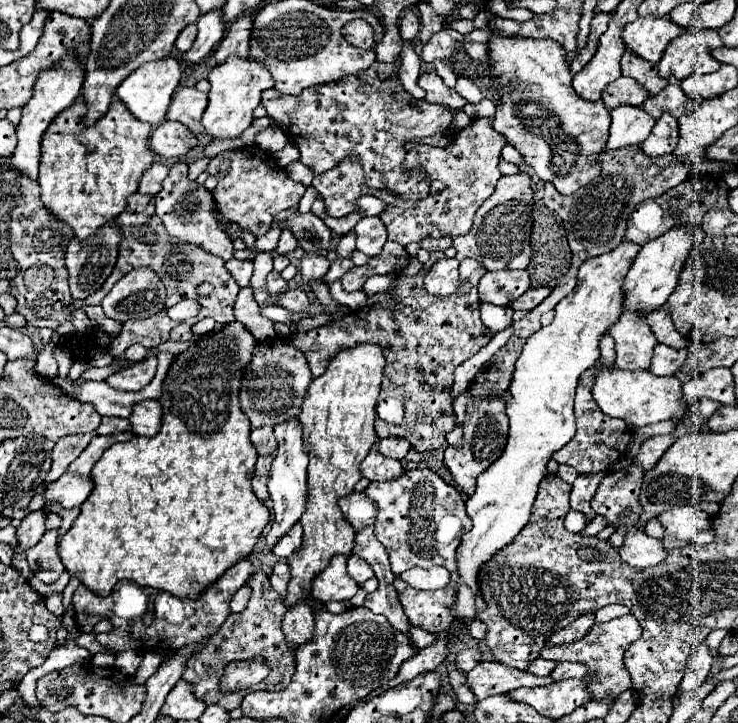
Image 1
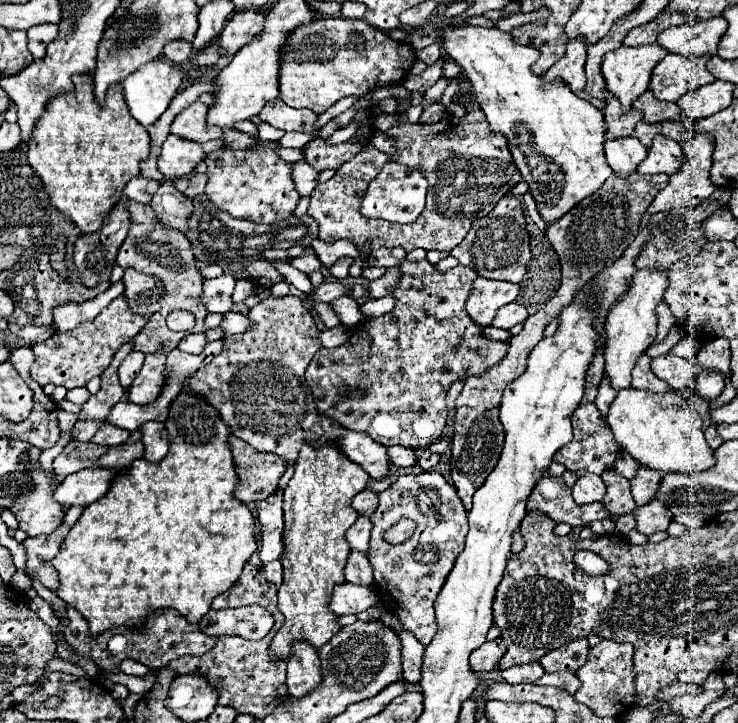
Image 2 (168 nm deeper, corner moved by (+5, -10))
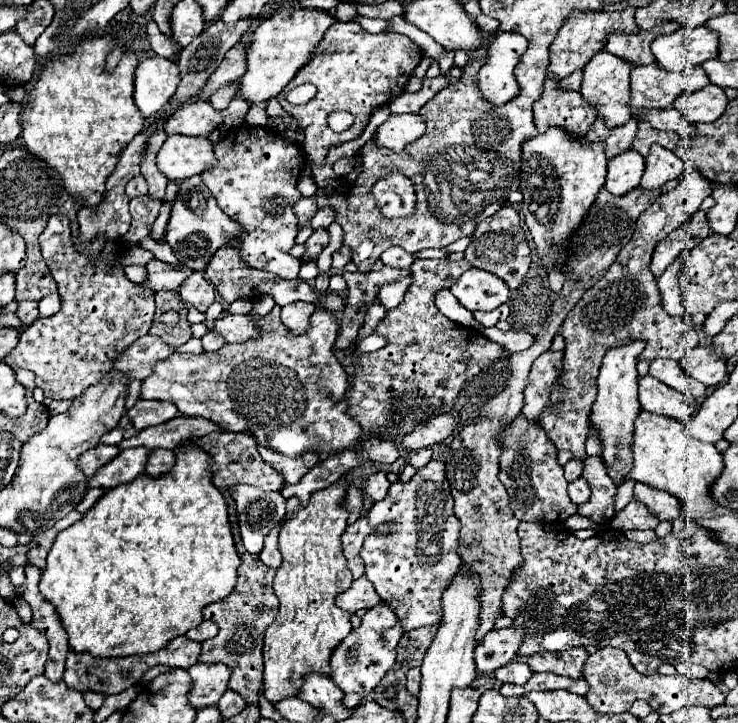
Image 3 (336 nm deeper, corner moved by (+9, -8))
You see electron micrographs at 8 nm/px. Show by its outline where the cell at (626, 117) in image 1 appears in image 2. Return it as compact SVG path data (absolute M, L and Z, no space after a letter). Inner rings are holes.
M636 137L610 139L604 145L606 161L618 175L630 175L636 171L638 163L646 157L644 145Z

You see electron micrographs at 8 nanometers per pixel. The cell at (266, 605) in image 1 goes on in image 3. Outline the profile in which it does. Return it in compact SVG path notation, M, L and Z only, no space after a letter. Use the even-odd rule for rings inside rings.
M240 553L240 567L238 567L238 579L232 589L232 593L212 603L204 609L204 619L210 619L218 625L218 635L202 643L202 655L200 661L206 663L224 663L232 669L232 677L228 687L240 693L248 703L256 703L258 695L262 691L262 645L264 645L264 631L278 615L278 599L272 589L274 569L268 569L258 555L252 553Z

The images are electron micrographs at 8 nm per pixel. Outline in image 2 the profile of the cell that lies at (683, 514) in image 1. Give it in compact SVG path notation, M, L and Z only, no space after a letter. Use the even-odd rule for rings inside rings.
M650 501L644 507L636 507L634 517L636 517L636 529L644 535L666 531L670 525L670 511L660 501Z

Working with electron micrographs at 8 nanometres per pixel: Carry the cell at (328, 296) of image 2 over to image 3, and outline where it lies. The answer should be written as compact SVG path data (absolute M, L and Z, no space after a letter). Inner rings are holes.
M298 301L298 303L292 303L292 305L282 307L280 317L282 317L284 327L288 327L288 331L290 331L290 333L296 333L296 335L308 331L310 317L312 317L310 307L312 307L312 305L310 305L310 303L304 303L304 301Z

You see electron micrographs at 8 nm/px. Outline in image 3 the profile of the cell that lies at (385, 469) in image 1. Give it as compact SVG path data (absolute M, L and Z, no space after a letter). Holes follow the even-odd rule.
M276 305L266 317L252 319L260 325L262 337L240 345L224 345L220 351L194 353L172 353L168 359L154 365L154 375L142 381L142 399L172 401L186 417L204 417L218 423L226 431L252 433L260 443L270 449L298 457L306 451L318 455L332 455L348 447L356 447L362 439L362 429L344 413L344 393L348 391L348 375L340 361L334 357L332 345L338 335L338 321L334 313L316 309L310 319L308 333L294 337L280 321L280 307Z

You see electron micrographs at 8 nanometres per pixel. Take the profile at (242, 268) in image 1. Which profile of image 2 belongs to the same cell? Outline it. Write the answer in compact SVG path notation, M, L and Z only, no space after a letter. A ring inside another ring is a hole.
M222 275L216 279L206 279L204 281L204 303L210 313L228 313L234 307L232 301L232 291L234 291L236 279L232 275Z

